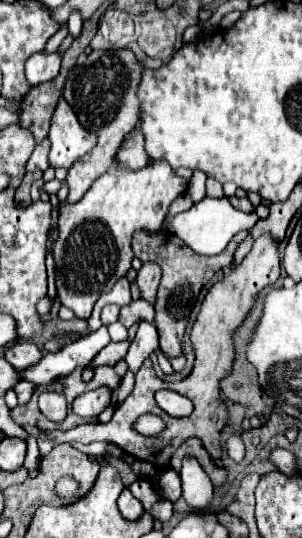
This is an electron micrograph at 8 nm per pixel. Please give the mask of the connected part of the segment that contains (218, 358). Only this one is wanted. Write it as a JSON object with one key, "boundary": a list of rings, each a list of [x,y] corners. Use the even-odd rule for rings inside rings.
{"boundary":[[[271,234],[269,236],[261,236],[253,244],[251,252],[243,258],[243,262],[233,266],[231,270],[227,270],[227,274],[217,284],[213,284],[211,290],[205,296],[205,300],[201,304],[201,310],[199,310],[199,316],[197,316],[197,320],[193,324],[193,330],[191,330],[193,348],[195,348],[195,356],[197,356],[193,372],[185,380],[181,380],[177,384],[167,384],[161,378],[157,378],[157,374],[153,370],[153,364],[150,358],[147,358],[143,362],[143,366],[139,368],[139,372],[135,374],[135,386],[133,386],[131,394],[115,408],[115,414],[113,414],[111,422],[107,422],[107,424],[81,424],[81,426],[71,428],[67,432],[53,430],[53,432],[49,432],[47,438],[39,438],[39,452],[41,452],[41,456],[47,456],[53,450],[53,446],[57,446],[61,442],[91,444],[91,442],[103,440],[103,442],[117,444],[129,456],[133,456],[137,460],[147,460],[155,468],[163,470],[163,468],[169,466],[171,454],[187,438],[195,436],[195,438],[199,438],[203,442],[203,446],[207,448],[207,452],[213,458],[219,458],[221,456],[219,434],[221,434],[221,430],[223,430],[223,426],[227,422],[227,408],[225,408],[225,402],[219,396],[221,394],[219,380],[231,370],[231,364],[233,364],[233,342],[231,342],[231,336],[233,336],[233,330],[243,322],[245,314],[249,312],[257,292],[261,288],[265,288],[267,284],[277,282],[279,274],[281,274],[281,262],[279,262],[279,252],[277,252],[277,240]],[[161,388],[167,388],[167,390],[179,392],[181,396],[187,396],[193,402],[193,414],[187,416],[187,418],[171,418],[167,412],[161,412],[159,406],[155,404],[155,392],[161,390]],[[147,412],[151,412],[151,414],[155,414],[155,416],[165,420],[163,432],[157,434],[155,438],[141,436],[133,428],[137,418],[141,414],[147,414]]]}

